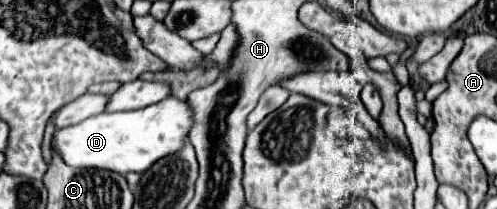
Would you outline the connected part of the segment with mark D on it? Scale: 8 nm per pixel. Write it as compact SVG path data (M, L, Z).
M174 96L152 106L130 112L102 112L80 124L54 132L54 146L66 164L74 168L104 168L118 174L142 174L160 158L182 150L192 126L192 110L188 102Z

